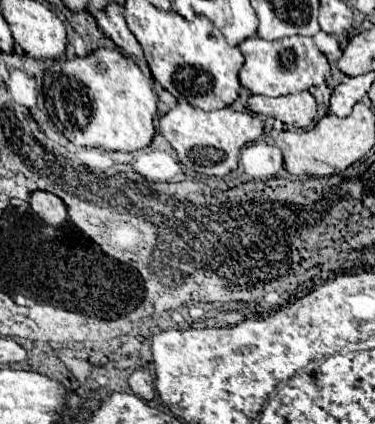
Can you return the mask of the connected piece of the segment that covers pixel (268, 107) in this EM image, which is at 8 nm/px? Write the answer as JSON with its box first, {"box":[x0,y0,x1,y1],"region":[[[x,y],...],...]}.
{"box":[246,91,316,129],"region":[[[308,91],[276,97],[276,99],[264,95],[250,95],[246,109],[252,113],[280,119],[288,127],[302,129],[302,127],[310,127],[314,121],[316,99]]]}

